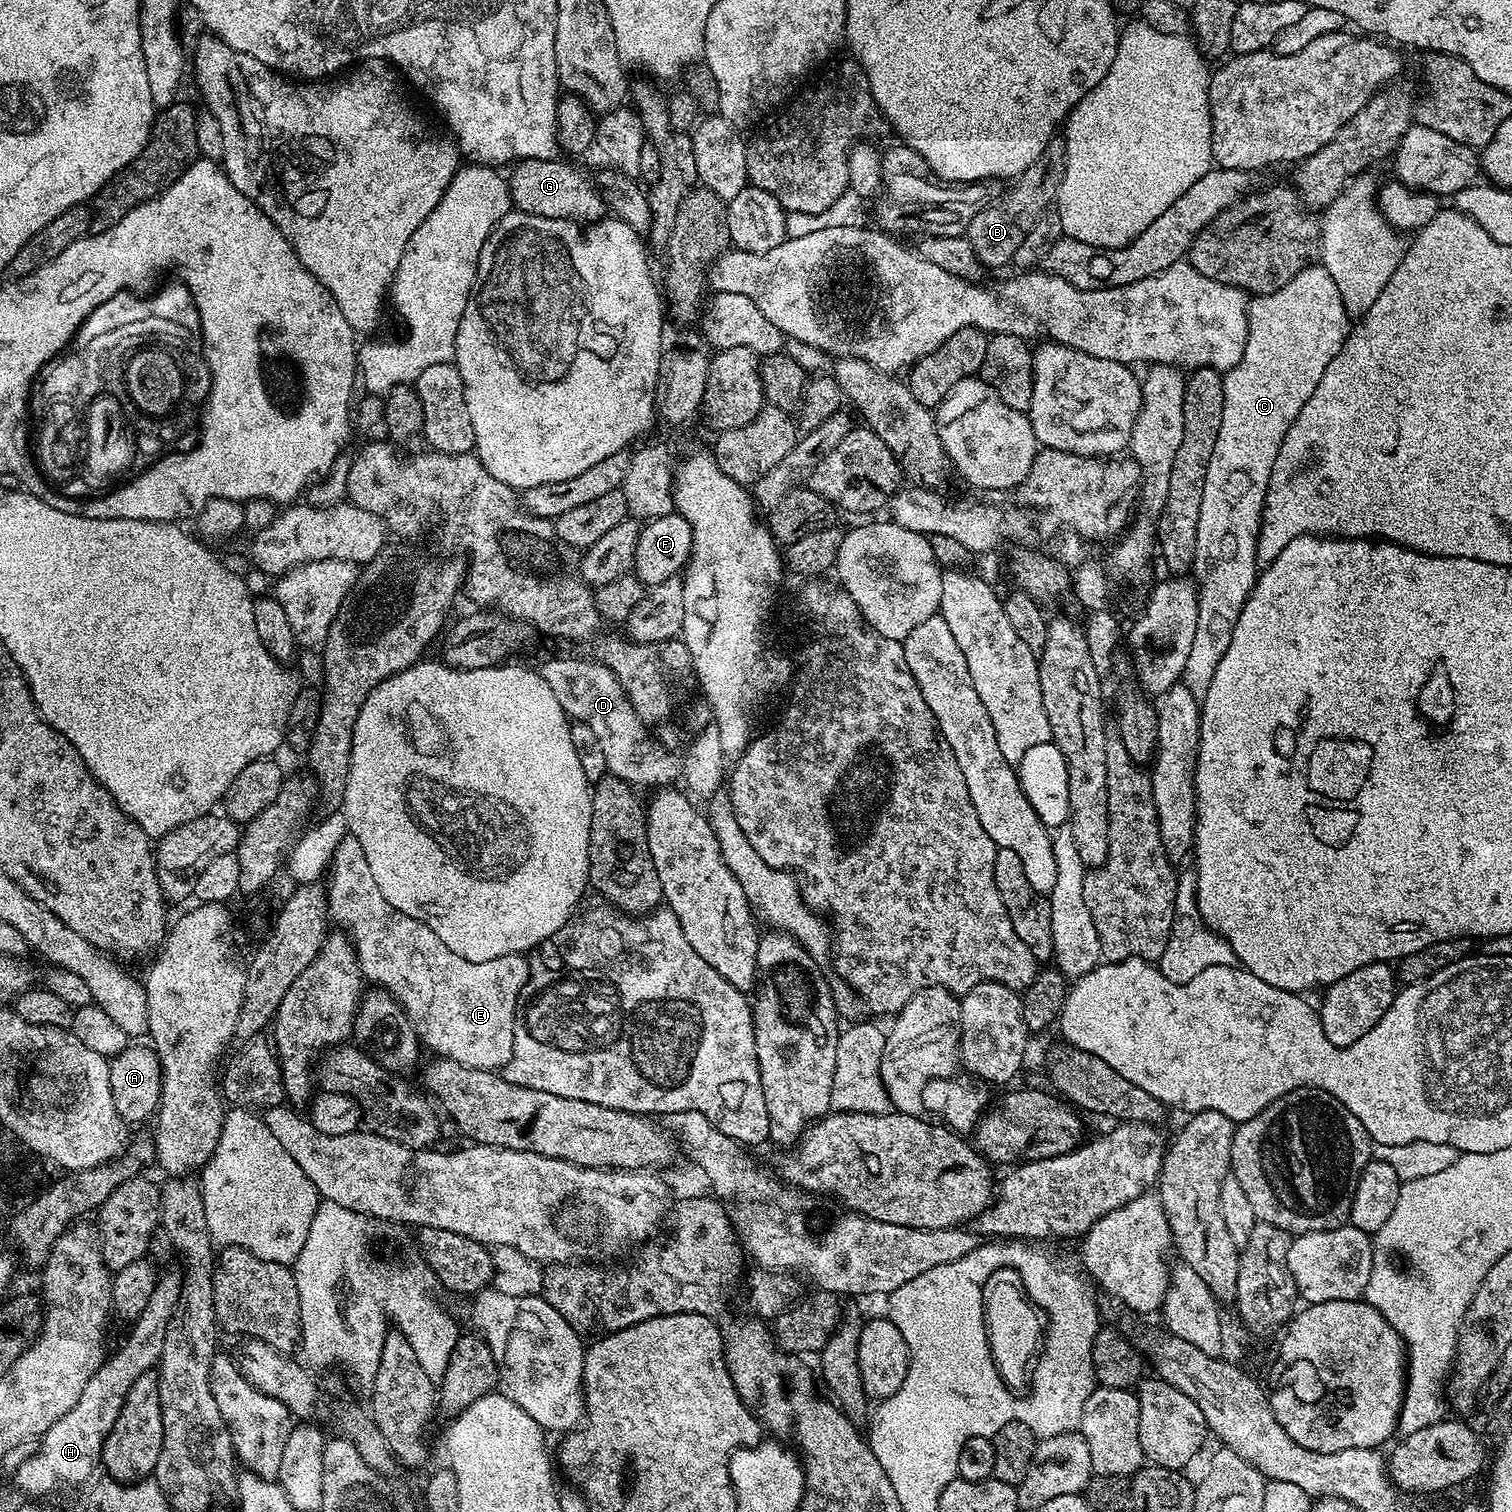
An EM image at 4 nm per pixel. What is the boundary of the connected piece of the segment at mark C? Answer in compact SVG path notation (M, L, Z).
M1322 266L1302 270L1282 290L1274 294L1255 297L1248 305L1248 337L1246 350L1229 372L1223 373L1224 401L1222 402L1222 427L1214 442L1214 454L1210 454L1210 466L1206 466L1206 483L1202 485L1202 510L1198 513L1198 538L1194 542L1194 562L1191 571L1200 589L1198 598L1198 627L1194 643L1186 661L1182 680L1188 689L1202 698L1214 679L1214 670L1234 638L1234 626L1246 598L1252 593L1258 575L1256 547L1260 523L1266 502L1266 490L1270 486L1270 474L1274 470L1274 458L1282 450L1282 438L1286 430L1298 418L1298 410L1306 406L1306 398L1314 394L1326 366L1334 362L1334 354L1342 350L1348 340L1350 315L1340 302L1334 279Z

